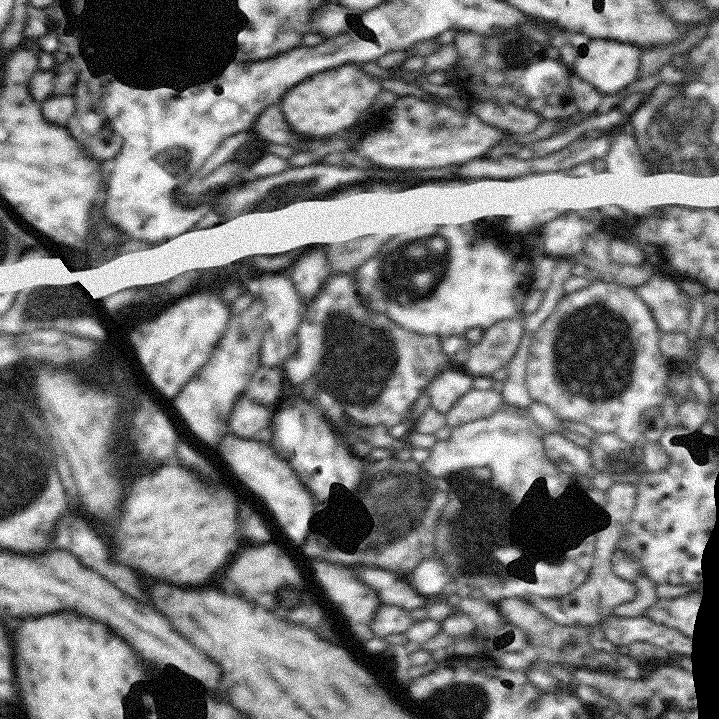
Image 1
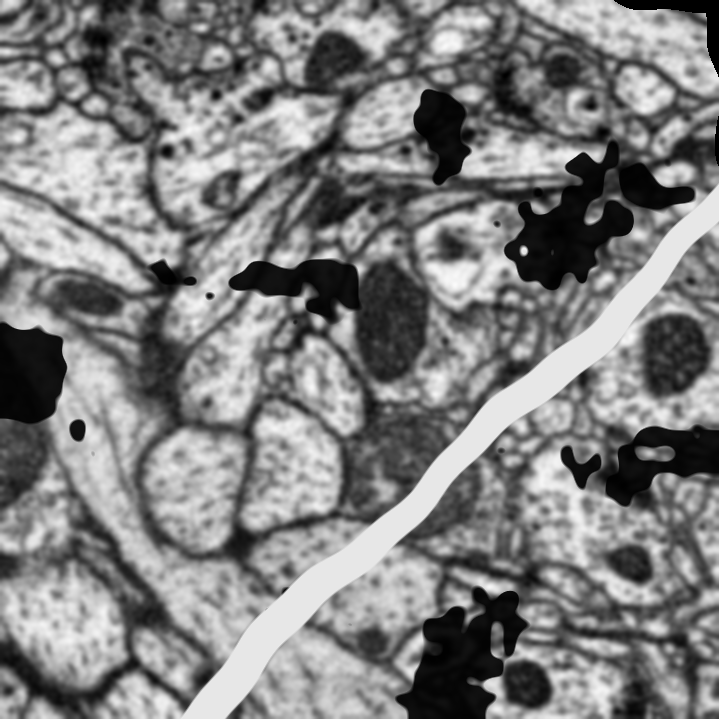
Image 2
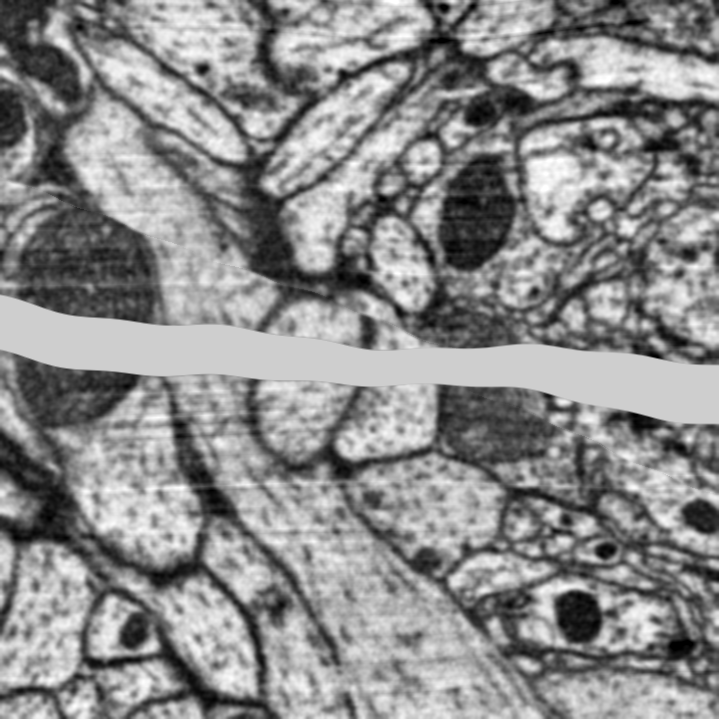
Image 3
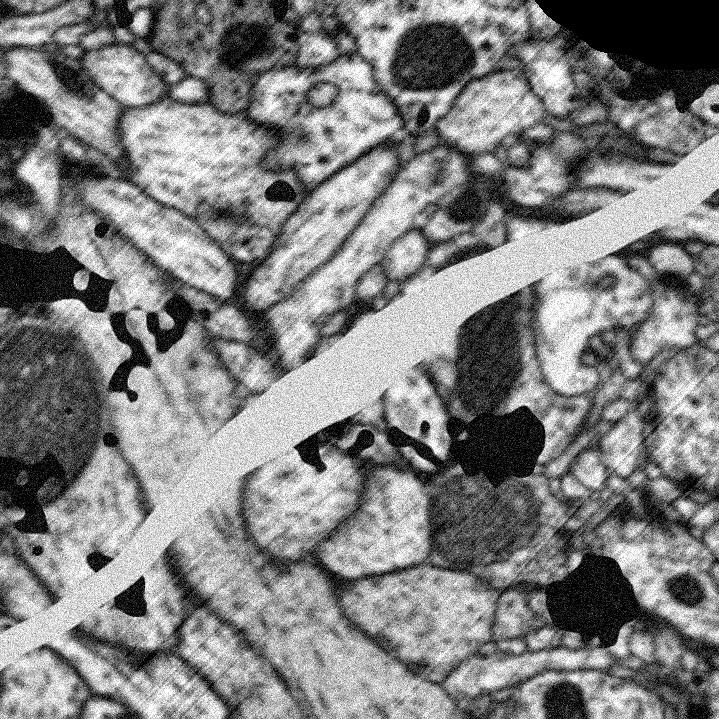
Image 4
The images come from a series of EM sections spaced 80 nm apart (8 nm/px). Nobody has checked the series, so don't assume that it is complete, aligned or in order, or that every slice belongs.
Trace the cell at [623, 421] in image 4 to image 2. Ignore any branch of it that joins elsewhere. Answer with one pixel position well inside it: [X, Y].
[551, 416]

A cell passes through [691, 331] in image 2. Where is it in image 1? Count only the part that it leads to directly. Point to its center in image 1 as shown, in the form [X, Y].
[599, 360]

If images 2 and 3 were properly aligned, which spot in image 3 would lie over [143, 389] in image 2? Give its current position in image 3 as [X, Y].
[222, 248]

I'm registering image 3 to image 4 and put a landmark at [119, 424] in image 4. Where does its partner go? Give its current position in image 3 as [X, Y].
[168, 298]

